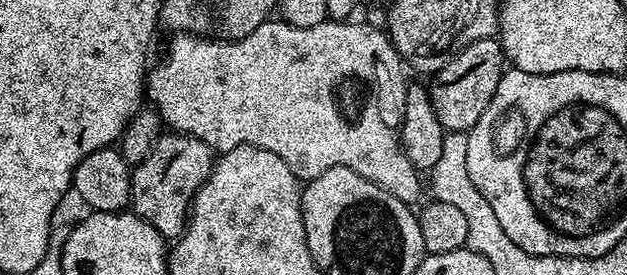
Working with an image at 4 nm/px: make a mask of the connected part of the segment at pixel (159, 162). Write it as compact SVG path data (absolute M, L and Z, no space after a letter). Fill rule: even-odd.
M173 131L157 136L150 154L132 168L131 211L154 225L161 236L179 238L188 223L192 197L212 173L213 163L214 149L197 136Z

